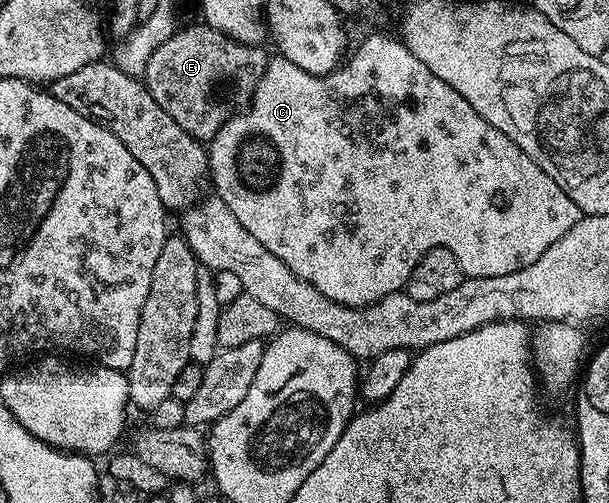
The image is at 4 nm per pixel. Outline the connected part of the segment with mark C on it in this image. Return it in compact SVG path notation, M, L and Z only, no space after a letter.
M370 34L348 62L349 58L333 74L319 76L304 72L304 68L296 68L296 64L287 58L271 57L248 105L230 117L208 142L208 176L218 189L215 190L217 197L232 208L232 216L236 216L236 220L240 220L240 224L244 224L244 228L248 228L248 232L252 232L252 236L272 252L272 256L282 260L300 280L312 284L316 292L341 306L370 306L390 294L405 291L412 268L416 268L420 256L433 246L448 248L448 252L456 256L466 278L508 276L508 272L520 272L520 268L528 268L528 264L540 260L544 251L552 248L552 244L556 244L556 240L560 240L560 236L578 222L578 205L563 192L560 184L556 184L556 180L541 170L515 142L508 140L504 132L492 128L492 124L488 124L488 120L484 120L480 112L460 96L460 92L448 88L440 76L428 72L428 68L408 52L404 42L384 34Z

